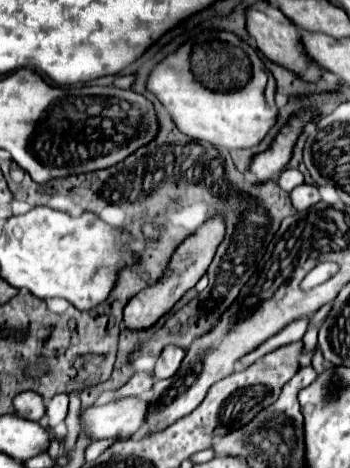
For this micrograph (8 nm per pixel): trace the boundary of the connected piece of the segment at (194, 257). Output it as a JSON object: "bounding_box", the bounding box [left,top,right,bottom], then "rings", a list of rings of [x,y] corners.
{"bounding_box":[124,217,224,331],"rings":[[[214,217],[210,221],[206,221],[202,227],[198,227],[198,231],[188,237],[174,253],[174,259],[168,267],[168,273],[166,273],[166,279],[162,279],[162,283],[158,283],[158,287],[150,287],[150,291],[144,291],[142,295],[138,295],[138,299],[132,299],[126,309],[124,309],[124,325],[126,329],[130,331],[136,331],[136,329],[148,329],[152,327],[162,315],[166,315],[180,299],[182,295],[192,289],[200,277],[206,273],[214,253],[216,253],[216,247],[220,245],[222,241],[222,235],[224,235],[224,223],[222,223],[222,217]]]}

